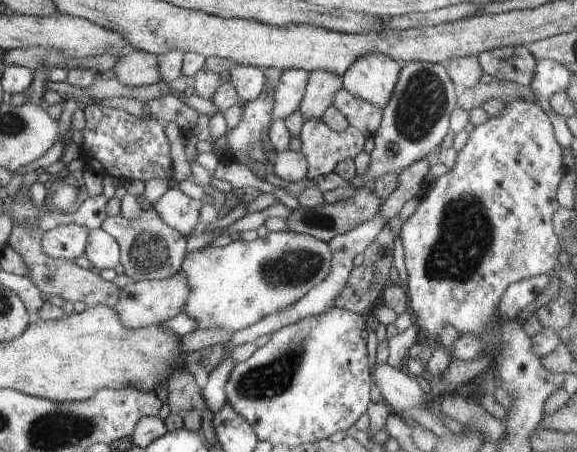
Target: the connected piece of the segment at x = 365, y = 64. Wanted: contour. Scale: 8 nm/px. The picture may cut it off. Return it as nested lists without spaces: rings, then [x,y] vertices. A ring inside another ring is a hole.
[[[367,52],[342,75],[342,87],[383,109],[405,63],[379,52]]]

